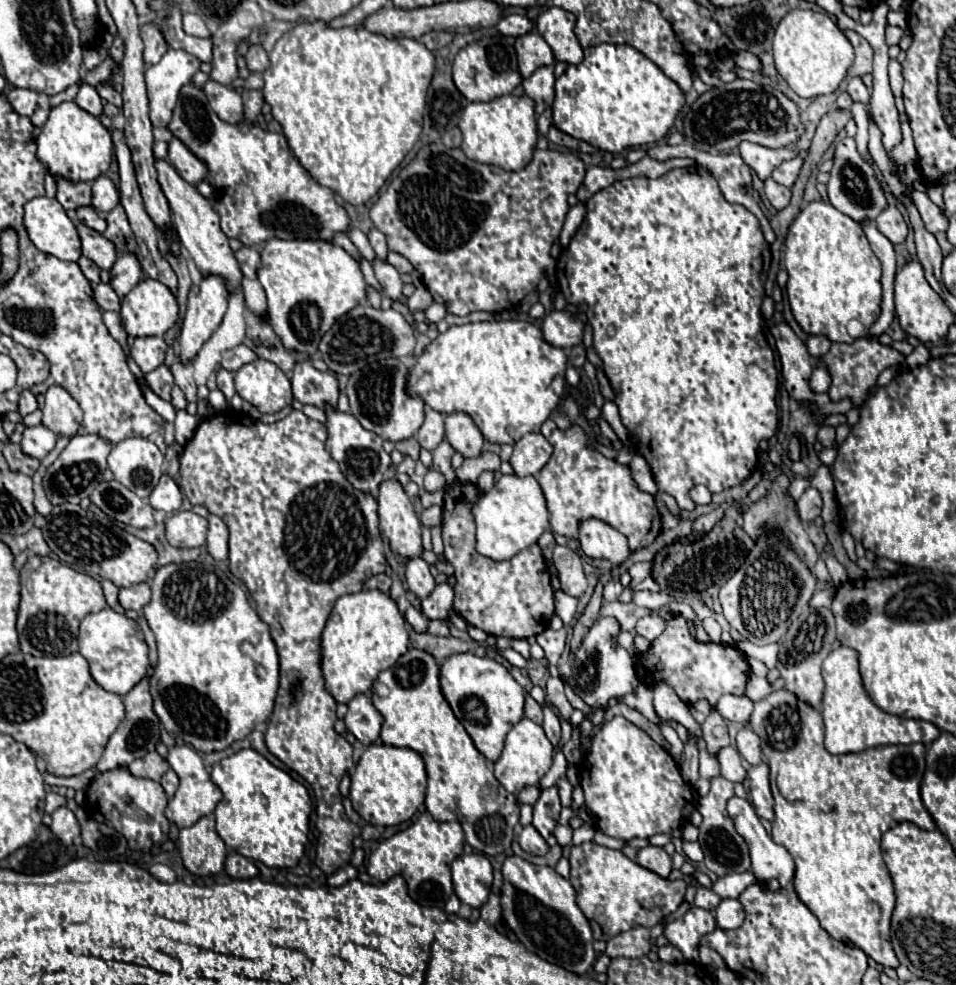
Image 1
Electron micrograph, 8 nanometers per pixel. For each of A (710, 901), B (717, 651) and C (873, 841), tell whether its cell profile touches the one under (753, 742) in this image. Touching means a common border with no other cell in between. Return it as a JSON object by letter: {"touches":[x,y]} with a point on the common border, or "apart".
{"A":"apart","B":"apart","C":{"touches":[759,739]}}

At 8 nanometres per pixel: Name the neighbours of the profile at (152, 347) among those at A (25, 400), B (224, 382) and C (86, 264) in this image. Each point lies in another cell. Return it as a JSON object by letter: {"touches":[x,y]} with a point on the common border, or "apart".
{"A":"apart","B":"apart","C":"apart"}

